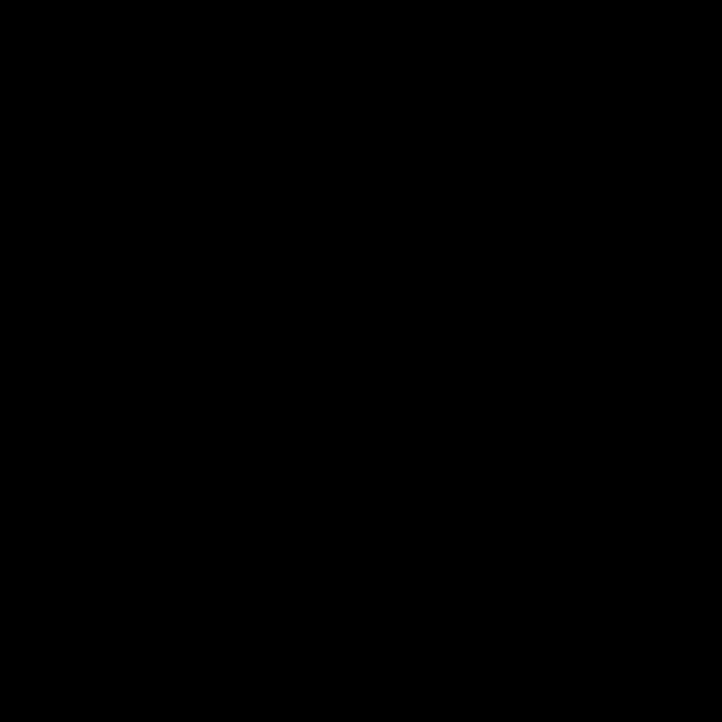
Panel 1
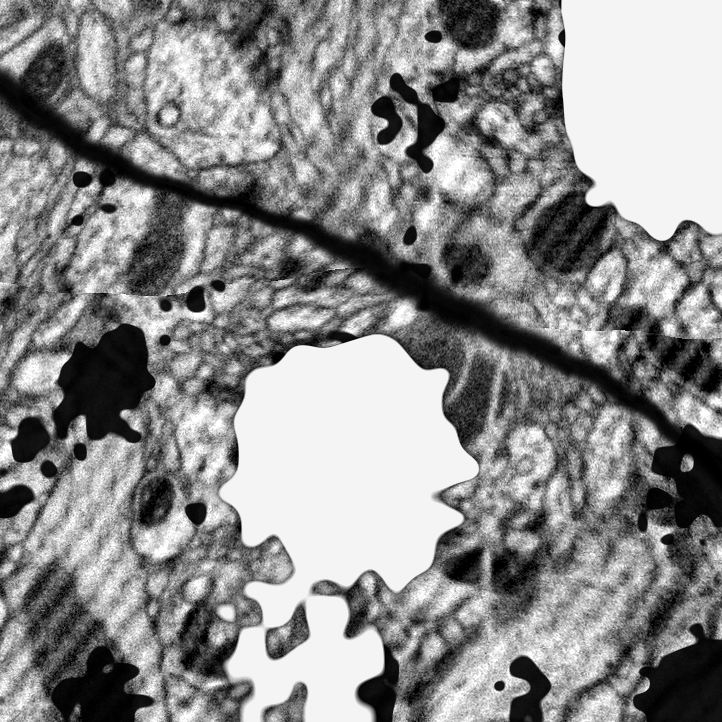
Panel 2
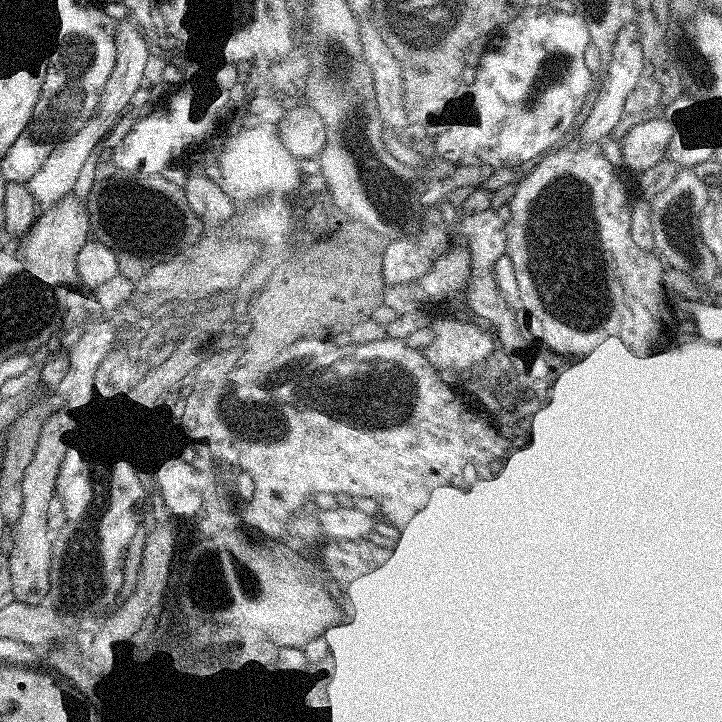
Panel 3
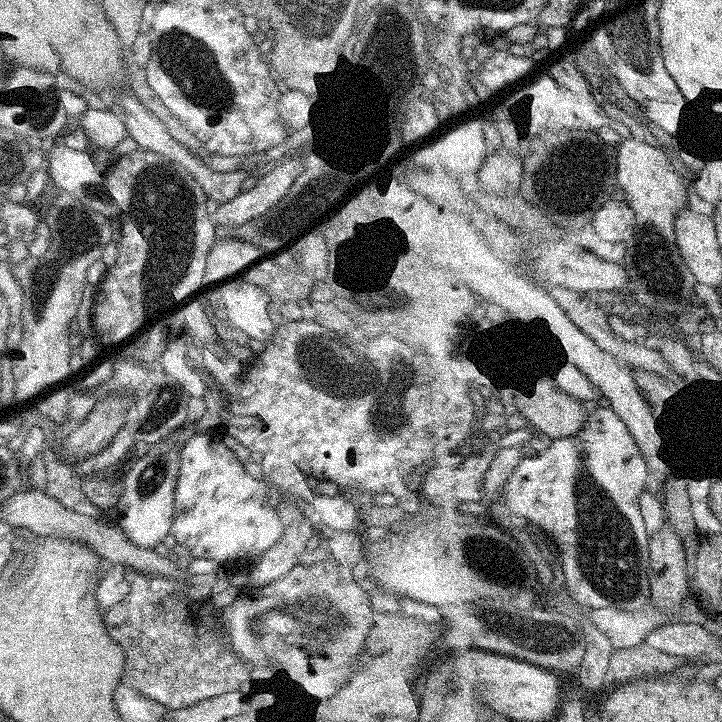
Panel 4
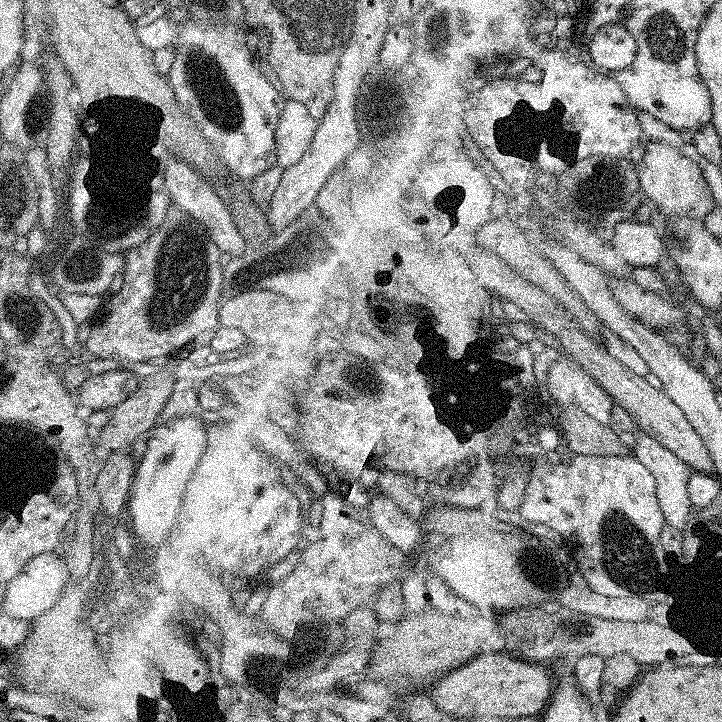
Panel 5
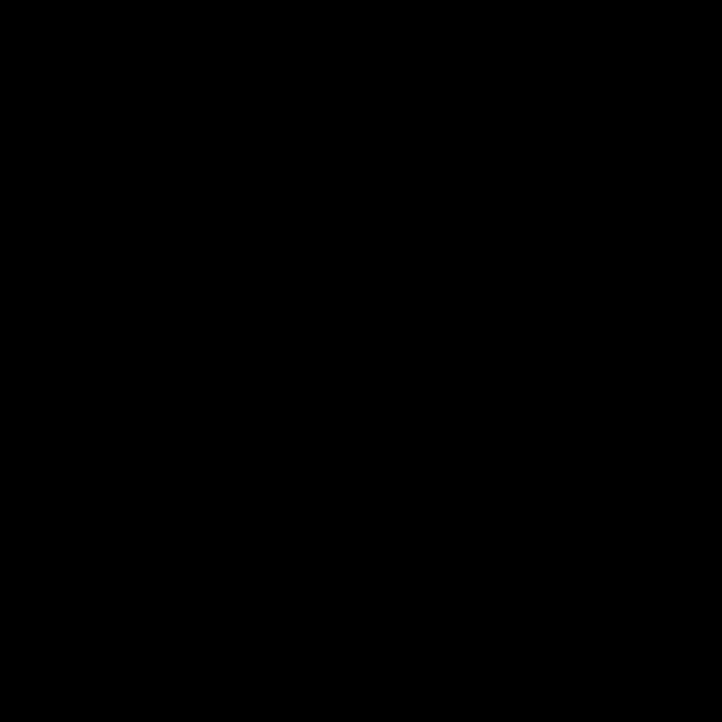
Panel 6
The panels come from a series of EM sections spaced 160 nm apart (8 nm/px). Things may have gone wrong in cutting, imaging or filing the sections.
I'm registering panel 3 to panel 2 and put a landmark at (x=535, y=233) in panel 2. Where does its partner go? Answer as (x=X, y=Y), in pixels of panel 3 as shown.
(x=176, y=219)

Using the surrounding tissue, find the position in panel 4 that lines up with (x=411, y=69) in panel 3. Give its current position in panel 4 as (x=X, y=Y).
(x=324, y=43)

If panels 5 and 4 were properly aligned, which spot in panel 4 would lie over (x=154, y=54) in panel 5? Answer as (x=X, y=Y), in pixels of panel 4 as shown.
(x=137, y=45)

